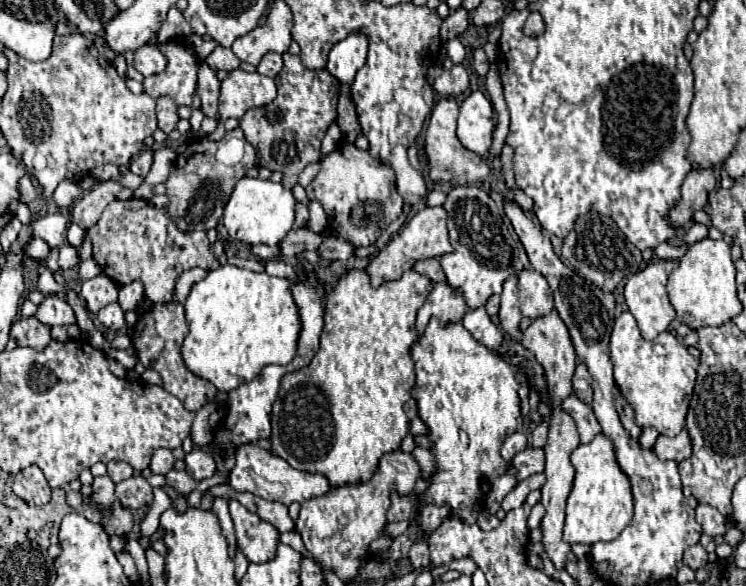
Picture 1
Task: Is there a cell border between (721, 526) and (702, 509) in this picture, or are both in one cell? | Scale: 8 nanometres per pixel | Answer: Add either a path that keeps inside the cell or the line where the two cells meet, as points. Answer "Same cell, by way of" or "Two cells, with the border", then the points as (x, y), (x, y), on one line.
Same cell, by way of (718, 529), (707, 518)

